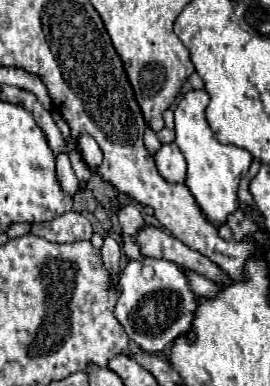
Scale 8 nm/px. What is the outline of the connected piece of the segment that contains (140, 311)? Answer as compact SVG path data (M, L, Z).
M144 258L140 262L128 262L120 276L120 298L114 308L114 316L124 326L130 340L134 340L146 354L160 354L180 338L186 336L194 342L192 320L198 308L198 296L188 284L186 272L168 260Z

